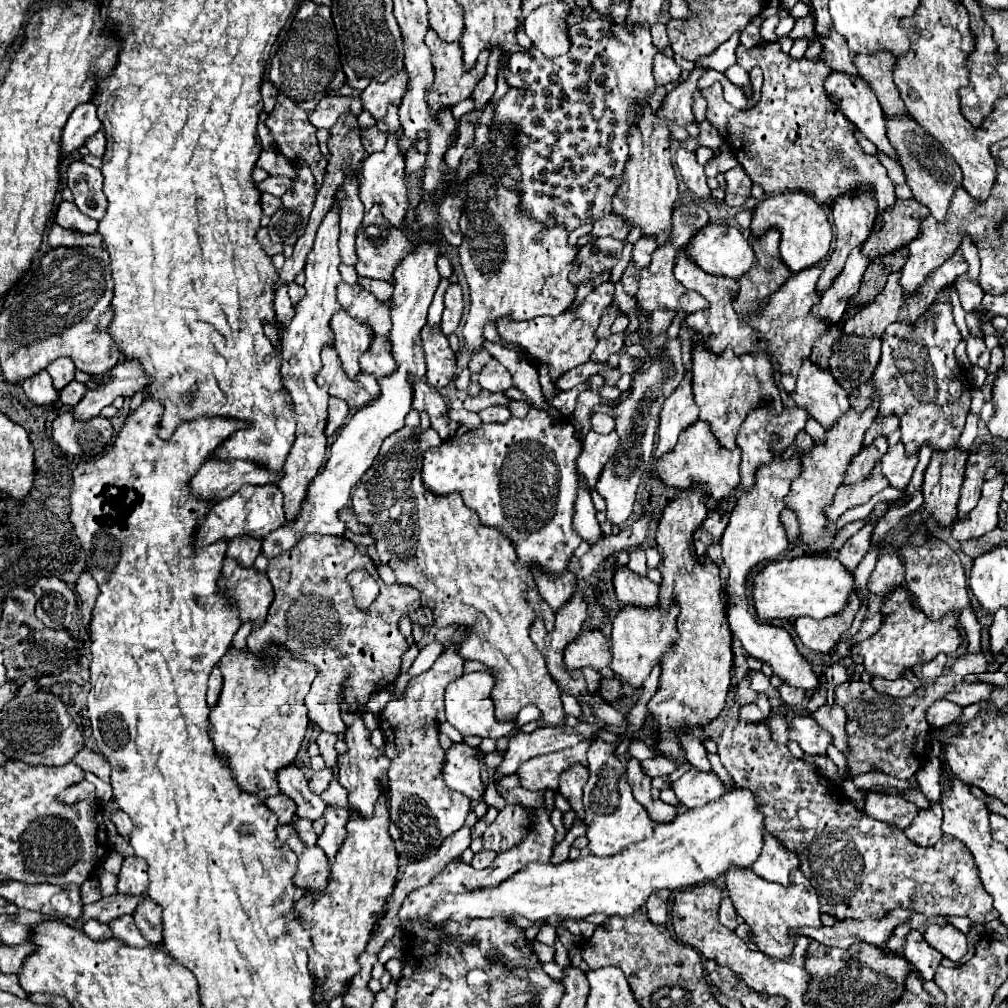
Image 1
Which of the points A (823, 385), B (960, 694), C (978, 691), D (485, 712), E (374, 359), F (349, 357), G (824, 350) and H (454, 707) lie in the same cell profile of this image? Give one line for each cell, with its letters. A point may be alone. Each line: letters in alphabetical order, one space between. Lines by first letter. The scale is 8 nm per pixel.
A
B C
D H
E
F
G

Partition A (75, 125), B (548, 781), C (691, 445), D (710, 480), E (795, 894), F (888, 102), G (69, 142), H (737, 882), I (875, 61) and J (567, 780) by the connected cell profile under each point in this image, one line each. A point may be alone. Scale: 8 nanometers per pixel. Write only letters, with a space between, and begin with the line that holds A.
A G
B
C D
E H
F I
J

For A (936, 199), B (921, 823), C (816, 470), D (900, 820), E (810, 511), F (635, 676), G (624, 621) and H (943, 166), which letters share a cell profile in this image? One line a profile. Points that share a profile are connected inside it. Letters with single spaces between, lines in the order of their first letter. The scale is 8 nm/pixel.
A H
B
C E
D
F G

